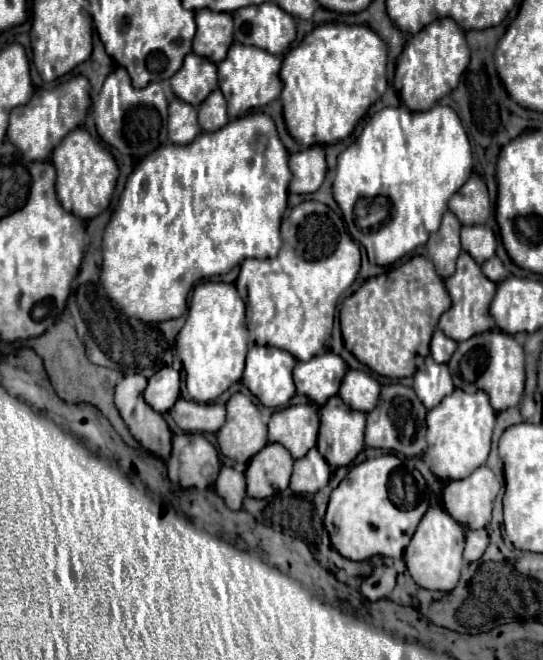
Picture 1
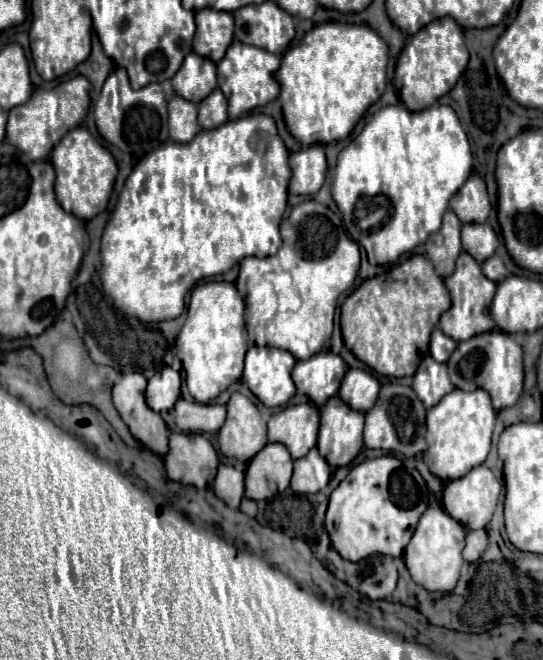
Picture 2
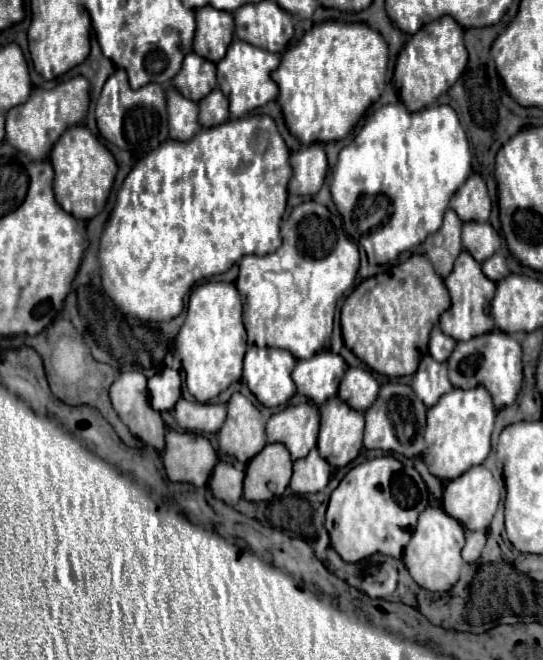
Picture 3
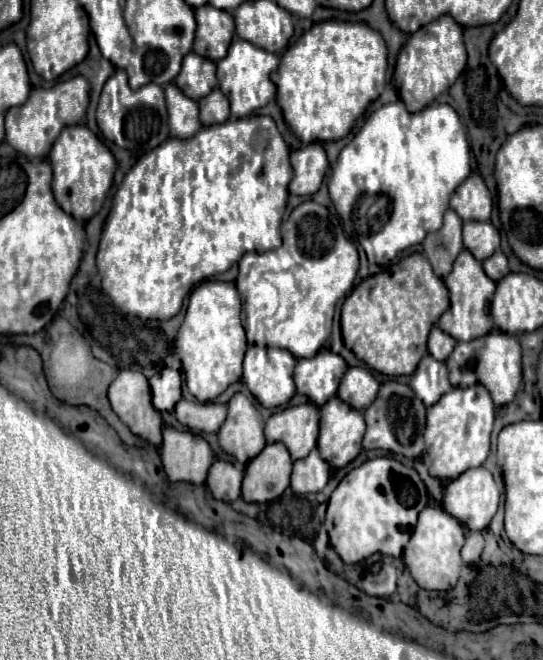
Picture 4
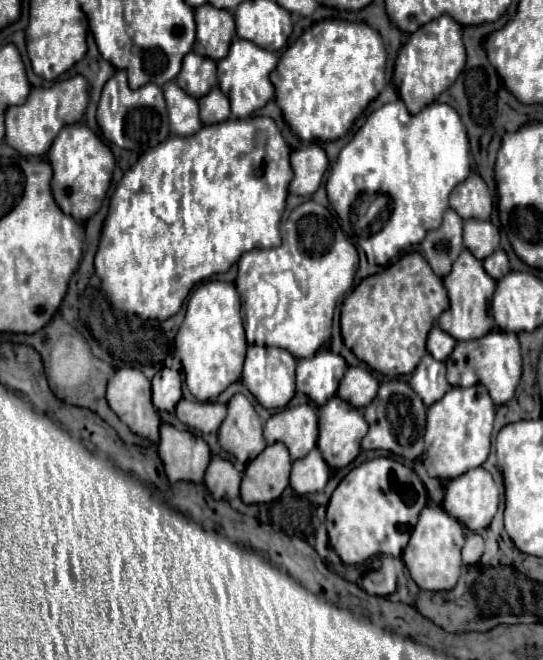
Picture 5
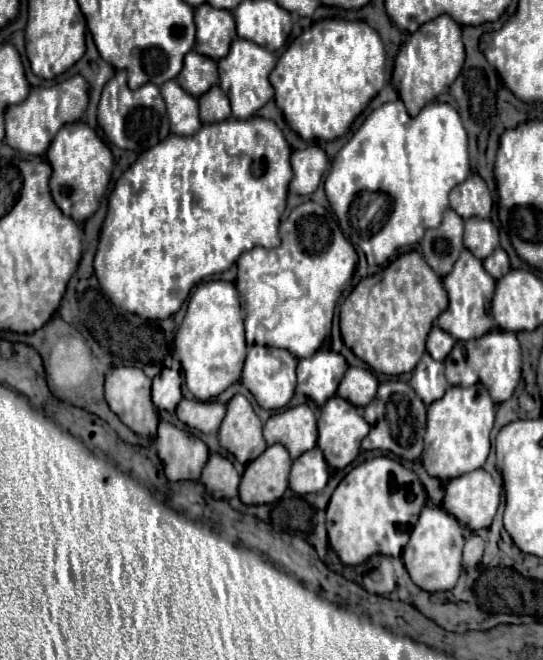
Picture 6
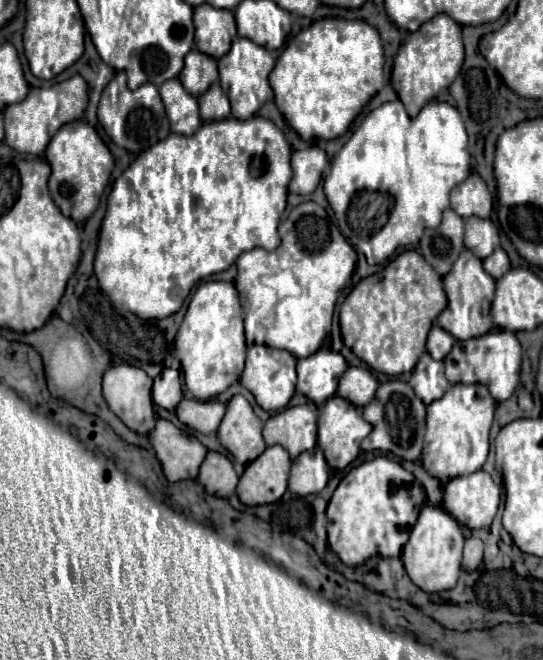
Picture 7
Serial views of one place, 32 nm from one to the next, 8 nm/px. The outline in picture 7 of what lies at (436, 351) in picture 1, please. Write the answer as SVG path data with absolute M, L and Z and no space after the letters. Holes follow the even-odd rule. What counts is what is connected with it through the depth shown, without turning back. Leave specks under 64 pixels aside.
M434 324L426 342L426 350L430 352L430 356L434 360L442 360L452 350L452 346L454 346L454 338L448 332L444 332L438 324Z

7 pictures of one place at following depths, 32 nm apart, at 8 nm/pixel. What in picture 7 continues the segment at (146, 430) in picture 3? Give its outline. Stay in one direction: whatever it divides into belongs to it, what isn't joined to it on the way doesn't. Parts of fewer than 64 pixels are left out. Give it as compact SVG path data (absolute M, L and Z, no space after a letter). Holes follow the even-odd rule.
M114 364L104 372L102 378L102 394L104 400L108 402L110 410L134 432L138 434L148 434L154 428L156 416L154 416L154 408L152 408L152 378L136 366L128 366L128 364Z

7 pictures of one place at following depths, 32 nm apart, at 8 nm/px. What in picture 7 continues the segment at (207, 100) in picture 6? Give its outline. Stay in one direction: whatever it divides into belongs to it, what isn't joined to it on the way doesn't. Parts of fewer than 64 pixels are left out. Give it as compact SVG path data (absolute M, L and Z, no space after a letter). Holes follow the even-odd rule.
M212 84L212 88L208 88L208 92L200 94L198 96L198 104L200 104L200 118L204 122L222 120L222 118L230 116L228 96L220 88L220 84Z

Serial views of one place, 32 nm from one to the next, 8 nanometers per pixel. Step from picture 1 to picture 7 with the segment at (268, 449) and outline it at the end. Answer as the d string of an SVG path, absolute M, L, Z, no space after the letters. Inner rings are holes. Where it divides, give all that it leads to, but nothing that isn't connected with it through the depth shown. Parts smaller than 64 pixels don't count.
M280 446L266 448L240 476L236 494L242 504L274 504L282 498L288 486L290 456Z

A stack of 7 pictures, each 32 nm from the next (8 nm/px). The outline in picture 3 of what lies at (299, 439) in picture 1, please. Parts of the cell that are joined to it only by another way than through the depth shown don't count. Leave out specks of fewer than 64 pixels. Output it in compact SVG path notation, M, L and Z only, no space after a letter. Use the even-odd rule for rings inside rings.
M310 402L298 406L286 406L284 410L270 416L266 424L268 442L284 444L292 460L308 456L308 452L316 446L320 414L318 408Z

